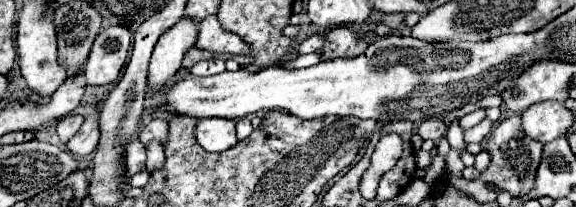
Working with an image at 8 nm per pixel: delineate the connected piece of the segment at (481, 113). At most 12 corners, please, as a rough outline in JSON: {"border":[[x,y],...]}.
{"border":[[485,109],[459,119],[461,129],[477,125],[485,117]]}

